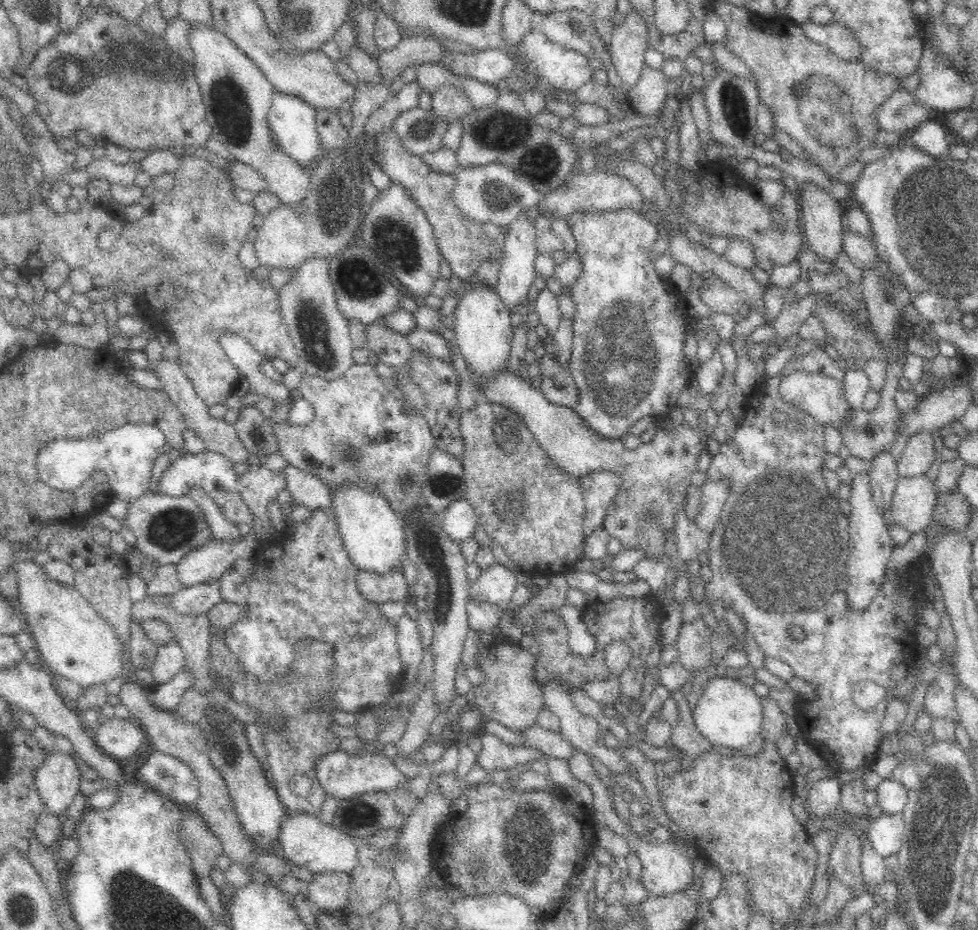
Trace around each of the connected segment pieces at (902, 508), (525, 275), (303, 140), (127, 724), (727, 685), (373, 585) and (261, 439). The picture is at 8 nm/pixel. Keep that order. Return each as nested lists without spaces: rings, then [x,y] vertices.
[[[926,476],[899,477],[890,510],[898,526],[916,534],[926,532],[936,504],[935,484]]]
[[[526,212],[517,219],[512,226],[506,229],[501,269],[495,286],[497,293],[511,313],[517,313],[522,307],[527,306],[526,297],[538,274],[534,270],[534,260],[537,257],[536,247],[534,247],[535,228],[528,223]]]
[[[275,92],[269,112],[269,123],[273,138],[301,166],[308,167],[321,154],[323,148],[316,135],[316,115],[313,106],[302,98]]]
[[[116,716],[106,719],[92,734],[96,746],[117,762],[138,754],[141,744],[147,739],[147,734],[139,722],[133,719],[118,719]]]
[[[711,675],[691,714],[698,733],[710,742],[710,746],[724,746],[732,750],[745,750],[759,737],[763,718],[761,702],[752,687],[744,686],[739,677],[728,675]]]
[[[400,566],[385,574],[360,569],[357,573],[357,587],[366,600],[382,605],[406,599],[412,585],[406,581]]]
[[[256,408],[244,409],[233,425],[238,439],[255,461],[265,460],[277,452],[277,441],[273,436],[271,422]]]

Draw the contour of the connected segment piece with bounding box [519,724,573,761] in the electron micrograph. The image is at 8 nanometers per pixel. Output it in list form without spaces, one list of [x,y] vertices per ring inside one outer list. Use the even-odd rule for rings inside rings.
[[[536,724],[528,726],[519,735],[523,739],[523,744],[520,746],[536,749],[543,755],[565,761],[571,757],[573,746],[570,741],[563,738],[560,732],[552,733]]]

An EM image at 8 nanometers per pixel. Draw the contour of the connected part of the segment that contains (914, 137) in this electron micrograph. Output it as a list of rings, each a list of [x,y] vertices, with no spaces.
[[[934,119],[921,123],[909,133],[911,143],[922,152],[934,157],[948,154],[950,136],[945,126]]]

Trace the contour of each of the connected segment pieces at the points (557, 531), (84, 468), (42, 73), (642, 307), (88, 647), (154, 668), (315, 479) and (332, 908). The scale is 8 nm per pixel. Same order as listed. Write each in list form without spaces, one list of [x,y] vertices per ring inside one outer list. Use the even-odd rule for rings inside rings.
[[[479,401],[470,411],[464,411],[459,425],[464,453],[460,460],[466,484],[465,498],[476,510],[478,522],[506,552],[524,574],[552,579],[563,575],[585,557],[586,541],[583,530],[586,501],[582,477],[570,475],[554,463],[540,447],[525,422],[509,408]]]
[[[125,423],[118,430],[105,433],[101,438],[92,436],[88,440],[58,440],[48,444],[37,453],[35,468],[39,481],[53,491],[70,494],[86,482],[89,472],[102,470],[106,472],[109,479],[109,490],[113,498],[134,504],[138,498],[150,493],[150,482],[152,482],[152,471],[156,462],[164,456],[165,440],[164,428],[161,426],[150,426],[146,424],[132,425]]]
[[[102,3],[83,10],[78,26],[72,31],[53,36],[53,40],[38,51],[25,75],[37,103],[38,114],[48,130],[56,137],[65,138],[78,129],[86,130],[93,142],[103,140],[125,150],[158,150],[167,146],[204,147],[211,136],[211,126],[205,115],[205,104],[193,62],[186,62],[171,52],[165,45],[163,35],[142,31],[138,22],[123,20]],[[62,56],[76,58],[76,88],[84,88],[78,94],[64,94],[60,88],[50,84],[48,68],[56,58]]]
[[[617,210],[617,211],[586,211],[585,213],[574,213],[569,218],[567,224],[572,228],[576,248],[582,261],[582,270],[576,282],[571,285],[572,296],[575,302],[575,313],[572,319],[573,330],[573,349],[571,352],[571,361],[569,371],[578,387],[580,393],[580,407],[576,411],[584,419],[584,423],[602,436],[608,436],[610,439],[624,441],[627,437],[627,431],[643,418],[652,417],[654,420],[665,421],[672,410],[677,407],[677,400],[682,389],[687,382],[692,380],[692,370],[689,368],[690,363],[683,351],[683,340],[687,333],[687,307],[678,305],[679,296],[675,290],[666,290],[664,279],[660,279],[654,271],[653,261],[648,257],[648,250],[653,248],[655,241],[659,236],[659,231],[651,224],[644,215],[637,211]]]
[[[13,556],[8,572],[16,576],[18,596],[16,606],[24,617],[24,629],[33,639],[33,647],[38,651],[40,662],[62,683],[76,682],[83,688],[94,685],[105,685],[116,674],[122,672],[121,644],[116,639],[110,625],[90,606],[90,603],[78,592],[73,585],[62,584],[48,577],[44,568],[35,560],[20,560]]]
[[[166,643],[157,650],[156,658],[148,669],[151,672],[152,680],[149,689],[162,686],[170,682],[176,674],[184,669],[185,654],[178,643]]]
[[[285,465],[281,471],[288,479],[288,492],[299,505],[312,511],[331,506],[330,488],[318,476],[291,465]]]
[[[333,870],[313,873],[307,888],[307,897],[318,912],[338,914],[349,902],[350,877]]]

